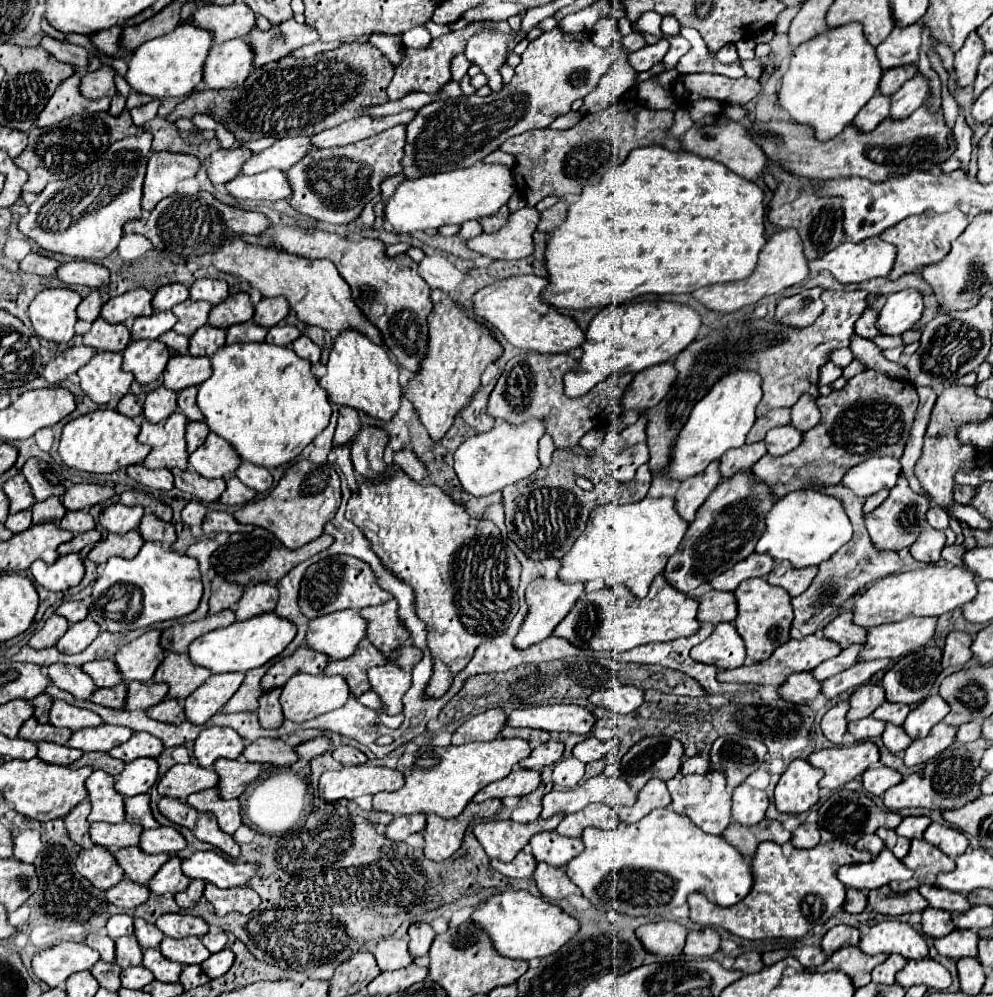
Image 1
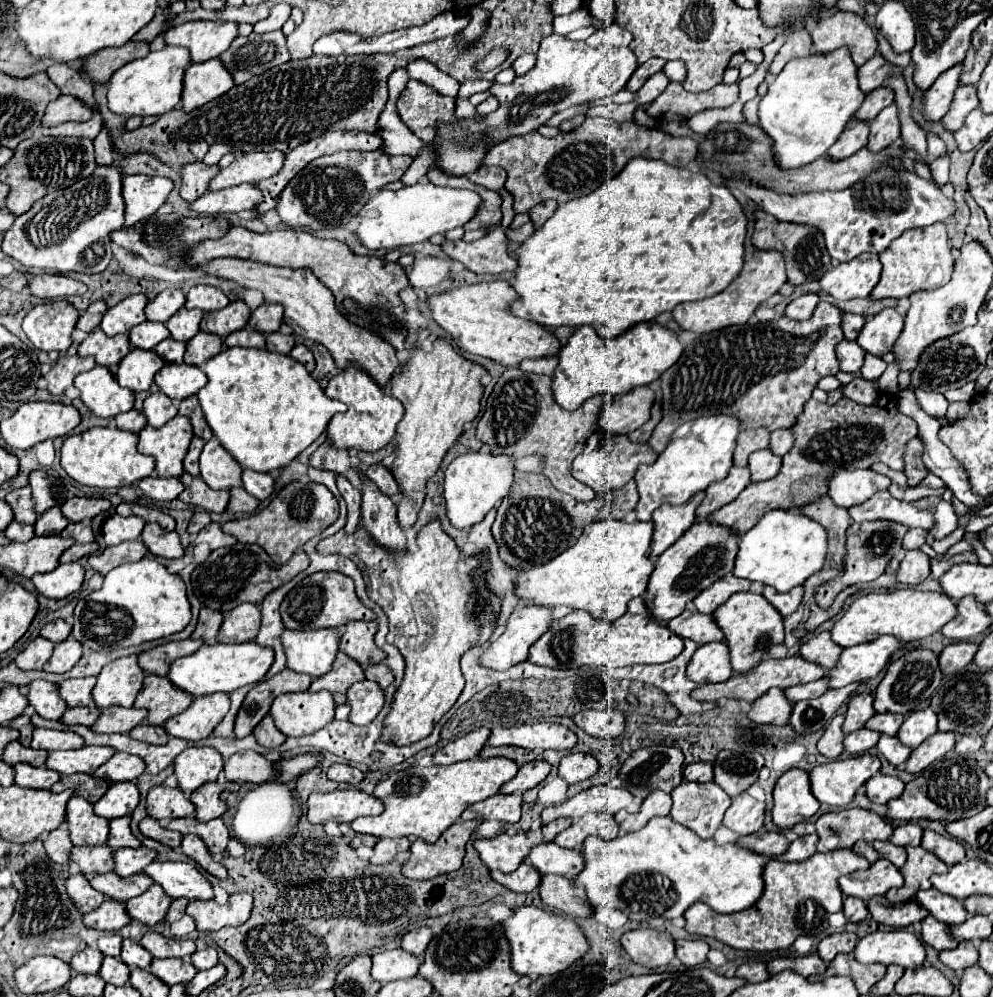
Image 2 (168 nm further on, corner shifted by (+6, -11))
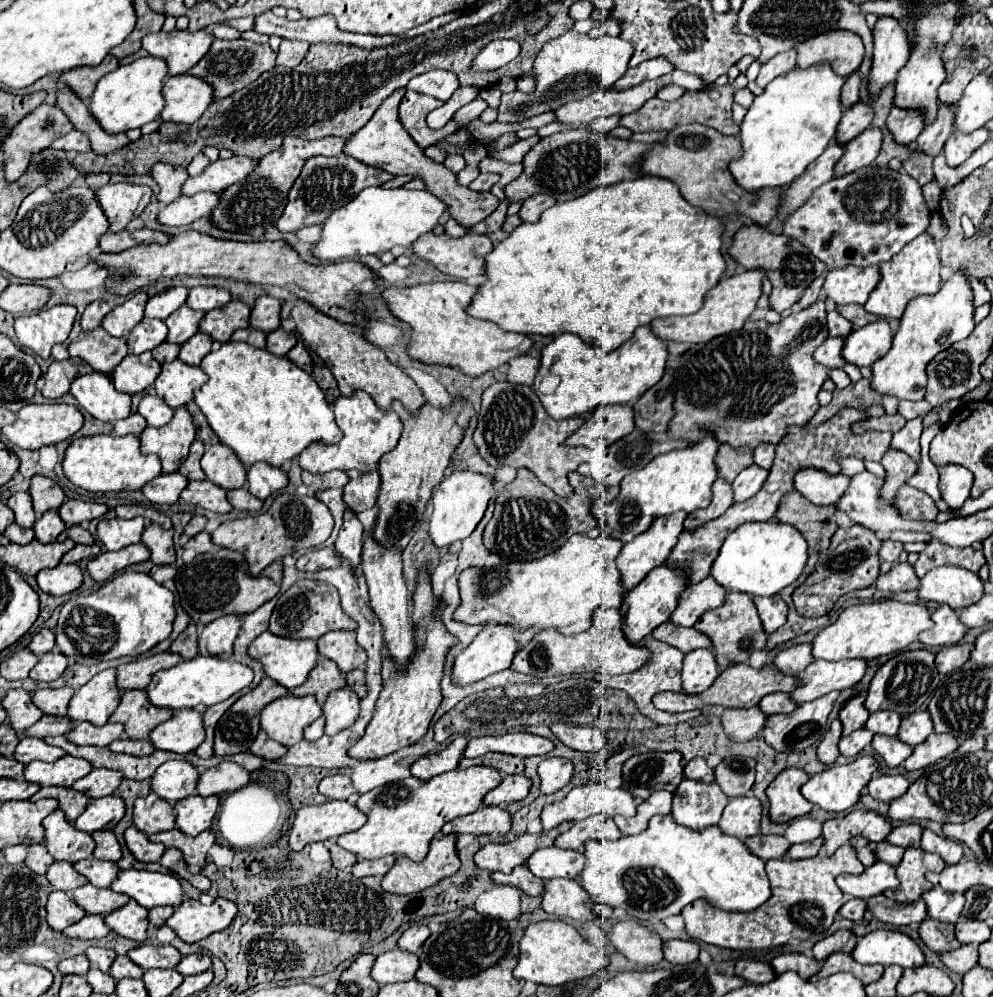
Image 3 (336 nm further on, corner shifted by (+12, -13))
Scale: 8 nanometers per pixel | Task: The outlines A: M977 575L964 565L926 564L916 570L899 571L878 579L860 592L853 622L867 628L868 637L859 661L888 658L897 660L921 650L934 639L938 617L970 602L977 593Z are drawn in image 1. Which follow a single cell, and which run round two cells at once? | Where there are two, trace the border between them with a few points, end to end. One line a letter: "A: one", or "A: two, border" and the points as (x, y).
A: two, border (937, 617), (911, 616), (895, 622), (880, 623), (867, 628)

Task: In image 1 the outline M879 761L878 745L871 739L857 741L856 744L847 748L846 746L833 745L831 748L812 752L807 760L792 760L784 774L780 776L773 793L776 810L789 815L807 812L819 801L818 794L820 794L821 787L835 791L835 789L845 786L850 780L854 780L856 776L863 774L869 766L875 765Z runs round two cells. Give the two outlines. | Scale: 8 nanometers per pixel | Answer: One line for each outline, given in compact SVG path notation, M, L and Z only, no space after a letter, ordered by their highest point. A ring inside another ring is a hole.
M865 739L847 748L833 745L831 748L812 752L807 761L824 771L819 786L835 791L850 780L854 780L856 776L863 774L869 766L879 763L880 753L875 742Z
M796 759L792 760L789 763L788 768L782 776L780 776L780 780L778 780L778 784L776 784L774 794L774 802L776 805L776 810L781 813L786 814L801 814L802 812L809 811L814 804L820 799L820 788L819 782L824 775L824 771L821 768L816 768L810 764L807 760Z

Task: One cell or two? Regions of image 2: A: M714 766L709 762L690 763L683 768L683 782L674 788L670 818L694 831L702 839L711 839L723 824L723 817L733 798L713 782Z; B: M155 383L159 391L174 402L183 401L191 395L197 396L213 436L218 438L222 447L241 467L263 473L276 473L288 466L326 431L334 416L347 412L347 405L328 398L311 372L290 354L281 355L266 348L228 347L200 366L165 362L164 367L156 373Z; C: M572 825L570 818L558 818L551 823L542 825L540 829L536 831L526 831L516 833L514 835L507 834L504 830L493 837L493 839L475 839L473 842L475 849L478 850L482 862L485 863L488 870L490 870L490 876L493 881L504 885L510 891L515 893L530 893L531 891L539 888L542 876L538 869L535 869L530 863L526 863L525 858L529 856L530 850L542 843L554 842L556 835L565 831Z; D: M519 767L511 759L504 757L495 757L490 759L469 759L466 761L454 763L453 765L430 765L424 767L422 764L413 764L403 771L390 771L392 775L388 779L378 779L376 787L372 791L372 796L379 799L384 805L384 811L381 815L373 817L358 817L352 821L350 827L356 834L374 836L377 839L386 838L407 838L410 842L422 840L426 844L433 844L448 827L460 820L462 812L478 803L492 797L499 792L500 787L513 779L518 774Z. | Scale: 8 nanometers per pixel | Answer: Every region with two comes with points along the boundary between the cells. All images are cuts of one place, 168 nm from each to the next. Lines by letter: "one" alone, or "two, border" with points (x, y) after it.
A: two, border (683, 781), (698, 782), (712, 782)
B: two, border (199, 366), (207, 380), (197, 392), (197, 395)
C: two, border (524, 861), (511, 872), (506, 873), (497, 869), (491, 872)
D: one

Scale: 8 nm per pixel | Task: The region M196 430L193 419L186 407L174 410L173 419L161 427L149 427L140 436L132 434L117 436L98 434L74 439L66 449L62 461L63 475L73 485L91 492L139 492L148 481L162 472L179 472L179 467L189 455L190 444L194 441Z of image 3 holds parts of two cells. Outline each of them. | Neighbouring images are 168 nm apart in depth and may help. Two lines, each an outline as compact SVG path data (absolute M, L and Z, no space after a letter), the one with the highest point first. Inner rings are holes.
M186 407L174 410L173 419L161 427L149 427L139 436L140 451L154 454L160 458L161 469L165 474L179 472L179 467L189 455L190 444L194 441L196 430L193 419Z
M98 434L74 439L66 449L62 461L63 475L73 485L91 492L139 492L148 481L162 473L160 458L140 451L139 436Z

